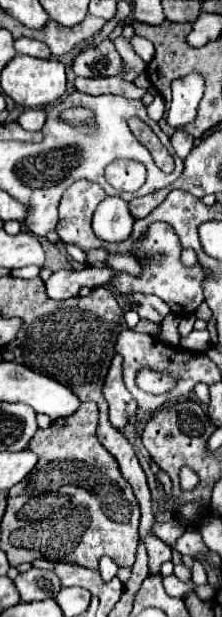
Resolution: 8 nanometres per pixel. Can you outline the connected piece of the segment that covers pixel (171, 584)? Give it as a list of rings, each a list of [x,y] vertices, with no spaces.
[[[173,574],[163,578],[163,586],[165,586],[165,590],[167,590],[169,594],[179,596],[179,598],[181,598],[185,592],[189,592],[189,590],[193,590],[193,588],[195,588],[195,586],[193,586],[193,582],[181,582],[181,580],[177,580]]]

